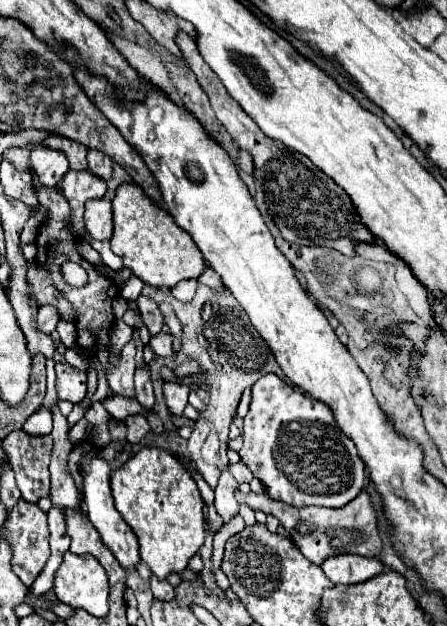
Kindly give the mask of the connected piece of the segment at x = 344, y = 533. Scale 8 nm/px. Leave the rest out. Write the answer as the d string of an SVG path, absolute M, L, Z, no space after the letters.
M238 489L234 491L234 499L238 503L246 503L254 511L264 511L266 515L274 515L280 521L280 525L288 531L288 537L294 541L300 553L316 565L322 565L324 559L334 555L354 553L362 557L376 557L382 551L382 539L378 535L378 525L376 525L376 511L370 503L370 495L364 491L354 501L350 501L340 509L330 509L330 507L294 509L292 505L270 501L270 497L266 495L242 493Z

